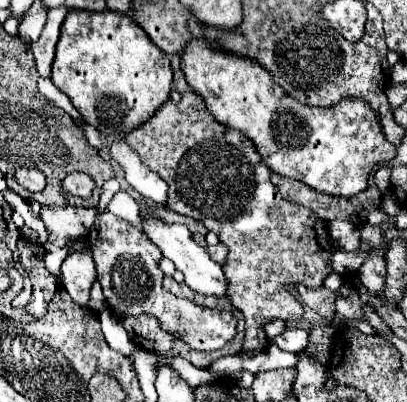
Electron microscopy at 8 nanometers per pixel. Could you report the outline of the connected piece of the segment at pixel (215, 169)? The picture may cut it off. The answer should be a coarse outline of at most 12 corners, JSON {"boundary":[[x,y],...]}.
{"boundary":[[204,98],[164,103],[124,140],[168,208],[230,248],[242,350],[298,320],[328,228],[284,202],[244,134]]}

